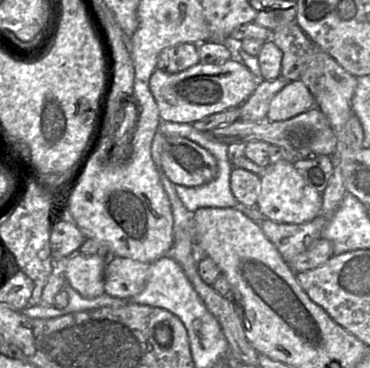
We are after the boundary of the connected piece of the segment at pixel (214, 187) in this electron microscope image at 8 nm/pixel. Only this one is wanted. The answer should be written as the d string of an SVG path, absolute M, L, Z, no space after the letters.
M160 120L158 131L165 136L180 136L195 142L204 149L208 150L217 161L218 172L212 181L196 187L186 187L175 184L177 195L189 211L195 212L197 209L203 207L234 208L237 206L237 200L230 188L230 176L234 166L230 163L228 158L227 144L216 141L208 135L208 132L198 131L193 127L193 124L190 123L174 123Z

